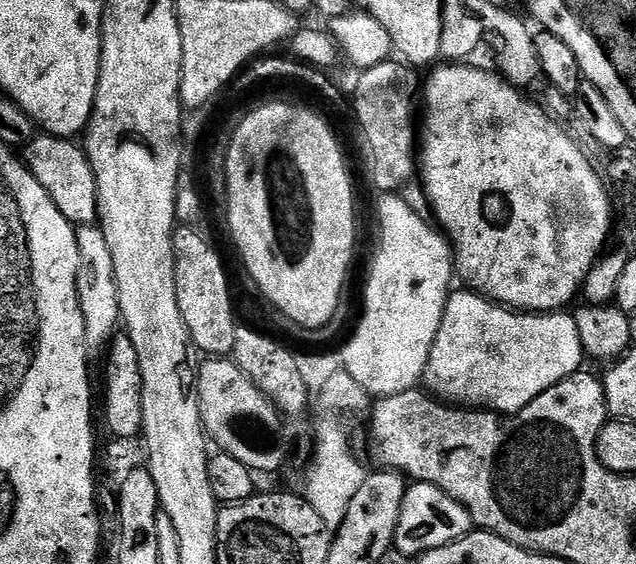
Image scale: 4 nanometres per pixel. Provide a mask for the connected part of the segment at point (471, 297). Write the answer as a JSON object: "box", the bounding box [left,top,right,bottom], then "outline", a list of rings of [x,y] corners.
{"box":[424,290,583,415],"outline":[[[455,290],[446,300],[444,317],[428,357],[424,383],[439,400],[466,409],[515,415],[540,393],[575,375],[583,366],[580,329],[576,329],[573,314],[519,313],[466,290]]]}

